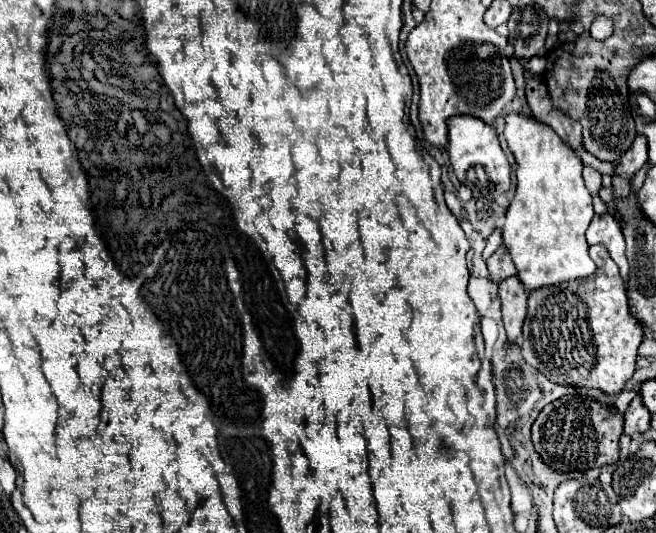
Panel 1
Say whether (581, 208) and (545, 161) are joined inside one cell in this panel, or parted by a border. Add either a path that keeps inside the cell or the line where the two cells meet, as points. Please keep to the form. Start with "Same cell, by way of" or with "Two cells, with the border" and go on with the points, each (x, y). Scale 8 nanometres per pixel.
Same cell, by way of (564, 194)

